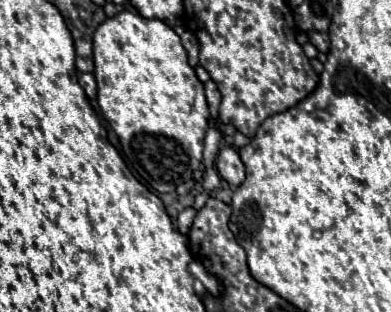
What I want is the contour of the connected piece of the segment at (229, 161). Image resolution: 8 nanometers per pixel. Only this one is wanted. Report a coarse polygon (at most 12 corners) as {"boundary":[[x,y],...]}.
{"boundary":[[223,147],[215,165],[221,179],[239,187],[245,167],[237,149]]}

